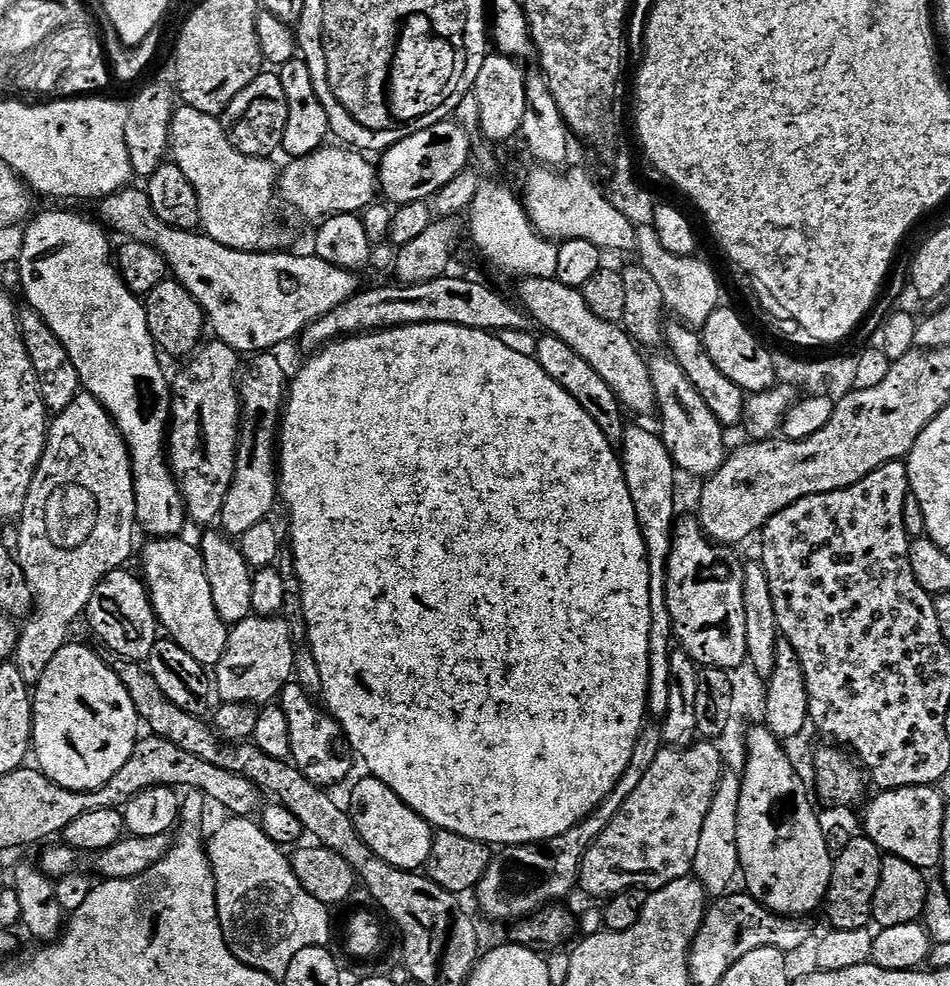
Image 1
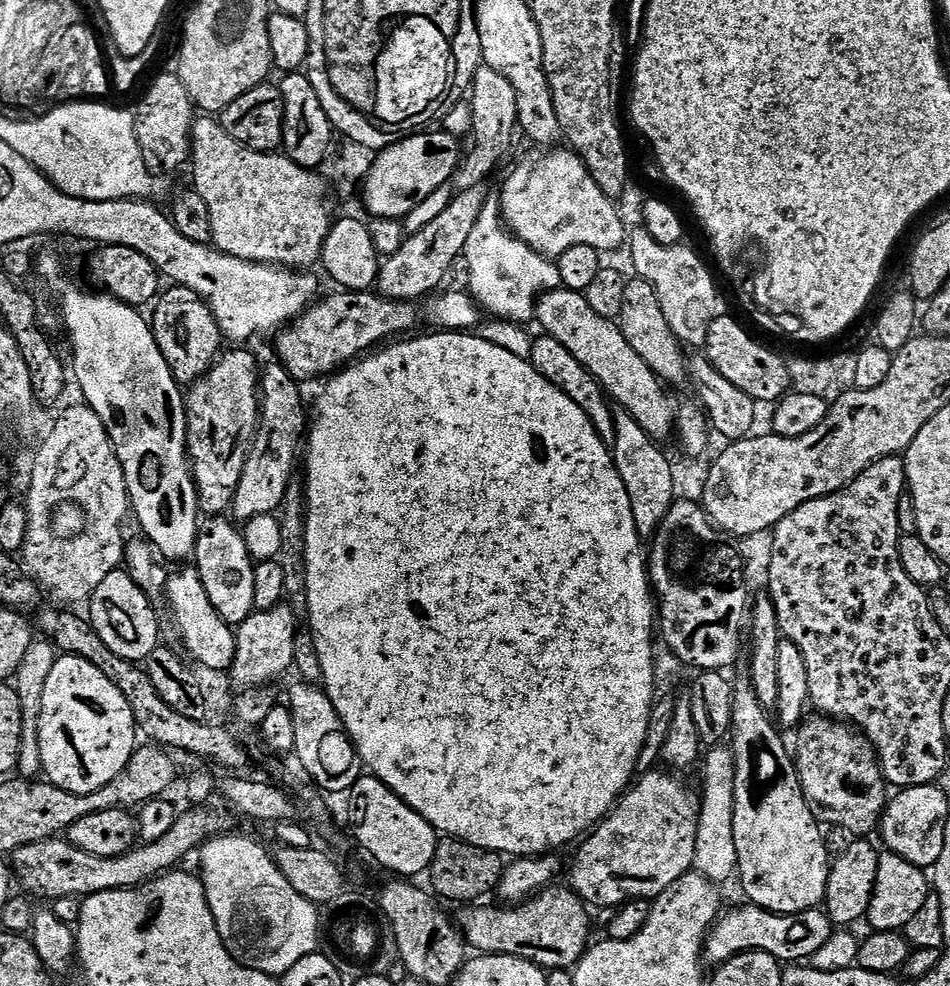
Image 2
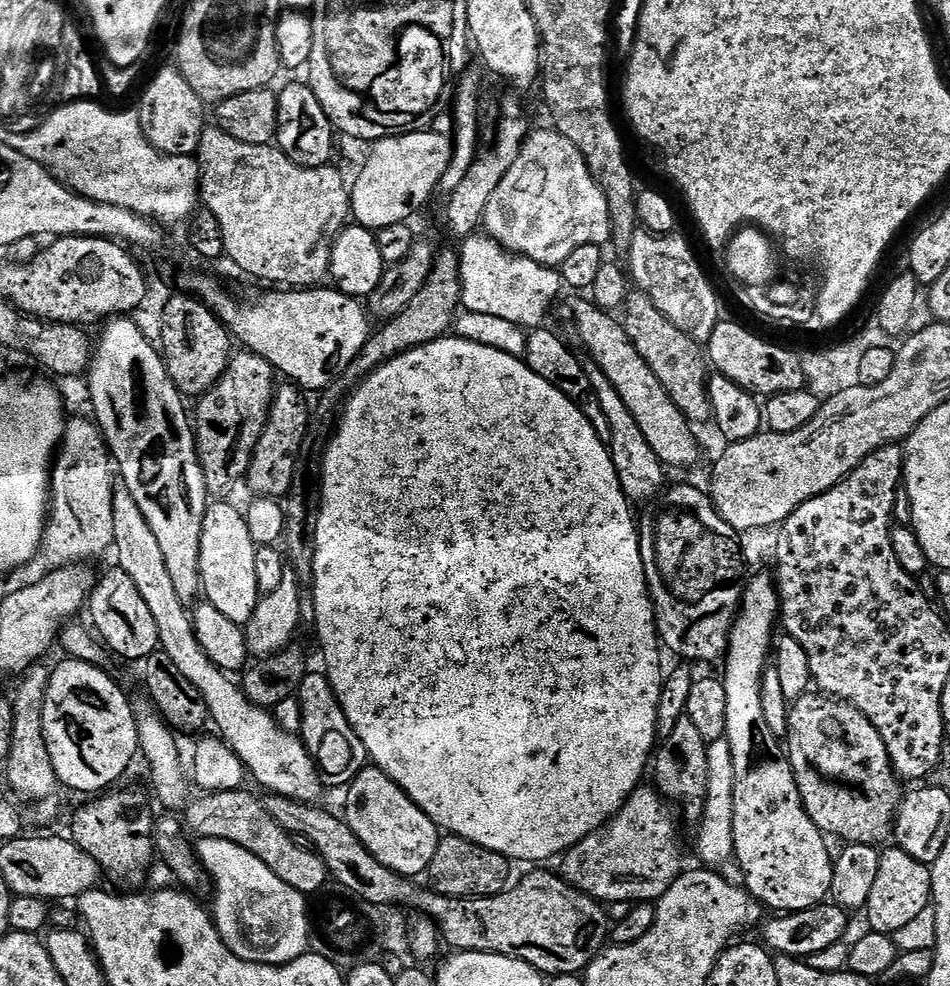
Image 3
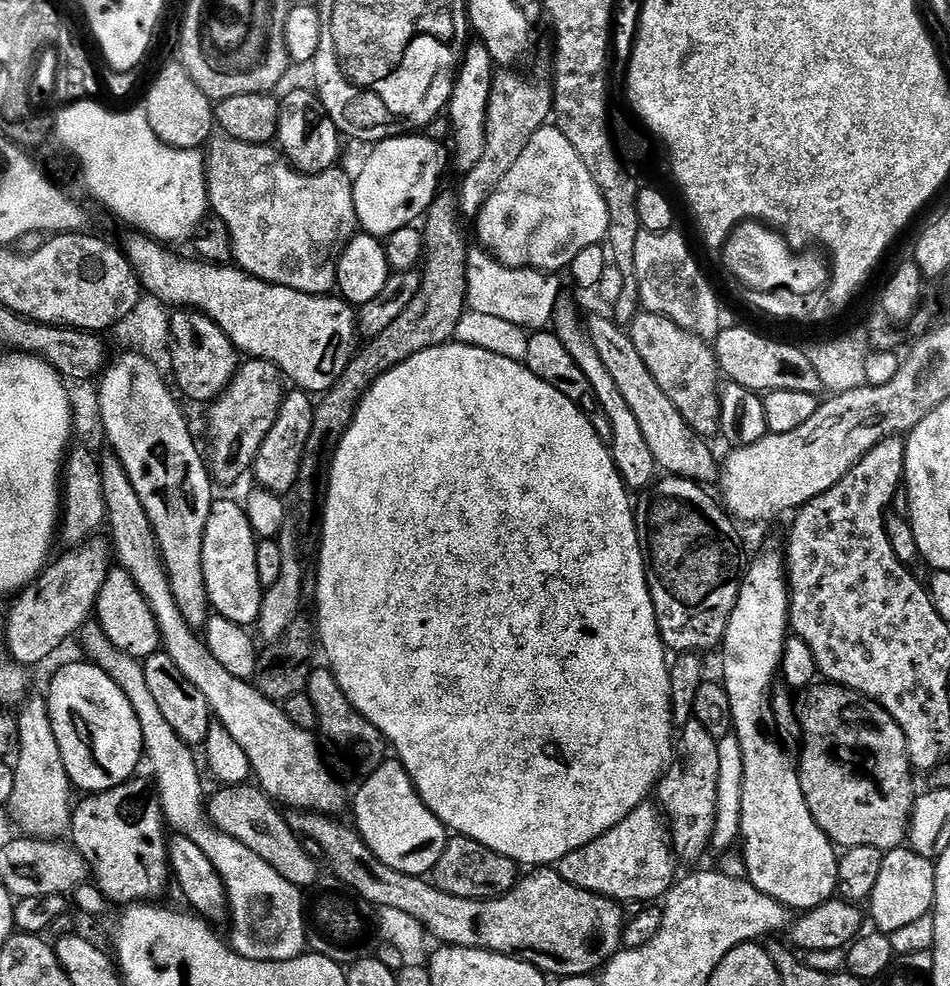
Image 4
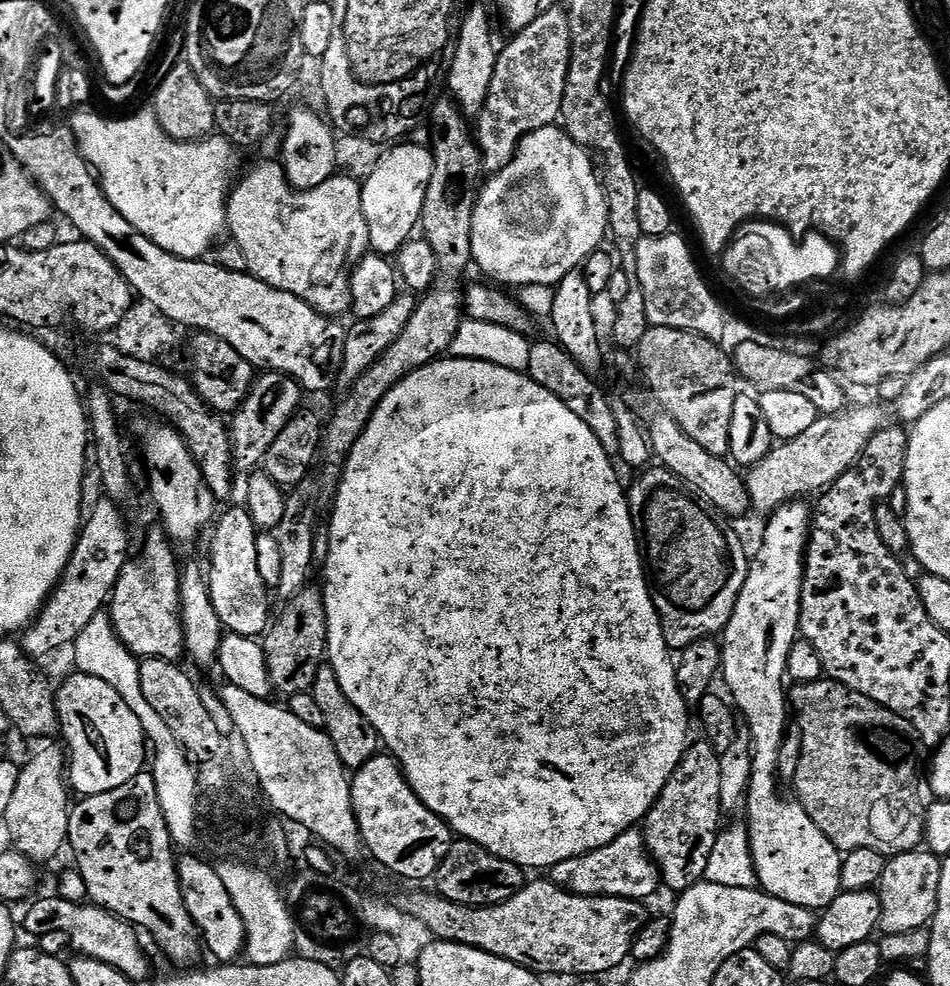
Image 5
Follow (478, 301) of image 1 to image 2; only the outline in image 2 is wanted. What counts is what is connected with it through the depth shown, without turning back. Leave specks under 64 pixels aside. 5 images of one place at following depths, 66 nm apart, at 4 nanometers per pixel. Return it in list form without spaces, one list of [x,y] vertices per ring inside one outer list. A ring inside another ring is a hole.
[[[336,290],[333,296],[325,295],[317,299],[312,307],[304,311],[304,315],[293,320],[275,337],[276,348],[280,351],[279,363],[287,368],[290,376],[295,376],[297,381],[305,382],[304,380],[312,380],[315,376],[331,377],[338,369],[355,361],[361,354],[401,334],[416,330],[411,328],[418,327],[427,316],[429,322],[433,324],[431,327],[436,330],[467,332],[475,329],[481,323],[482,309],[472,293],[468,290],[444,291],[440,290],[429,295],[426,300],[427,308],[424,302],[388,300],[372,290],[367,292]]]

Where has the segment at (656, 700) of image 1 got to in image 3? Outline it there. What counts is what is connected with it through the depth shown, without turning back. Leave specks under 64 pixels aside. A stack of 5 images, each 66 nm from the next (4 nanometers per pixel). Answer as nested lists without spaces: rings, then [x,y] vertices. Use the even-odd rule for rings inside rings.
[[[590,358],[583,361],[583,366],[590,378],[592,392],[602,406],[602,414],[606,414],[606,422],[610,422],[610,438],[607,446],[609,452],[612,453],[614,470],[618,474],[618,482],[622,490],[628,495],[633,505],[648,504],[652,499],[655,501],[666,488],[666,483],[664,484],[665,464],[658,458],[658,454],[654,454],[650,442],[646,442],[646,437],[642,434],[638,422],[634,422],[630,410],[626,410],[626,402],[622,402],[618,390],[610,386],[610,378],[606,378],[606,374],[602,374],[600,367]]]

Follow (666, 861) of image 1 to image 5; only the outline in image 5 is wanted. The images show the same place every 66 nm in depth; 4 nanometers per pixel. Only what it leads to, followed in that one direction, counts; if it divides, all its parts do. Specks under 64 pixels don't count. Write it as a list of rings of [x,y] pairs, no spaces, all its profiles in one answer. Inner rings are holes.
[[[640,830],[624,832],[614,842],[598,850],[590,850],[578,858],[558,862],[550,870],[553,884],[579,896],[613,896],[627,900],[648,902],[661,887],[660,870],[648,854],[644,833]]]

